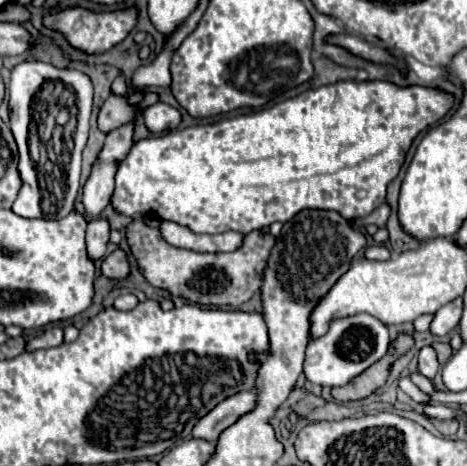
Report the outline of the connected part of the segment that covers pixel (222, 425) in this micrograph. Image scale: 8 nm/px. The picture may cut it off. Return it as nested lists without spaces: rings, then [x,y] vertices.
[[[237,392],[217,404],[207,416],[193,426],[193,438],[215,442],[219,434],[229,428],[239,416],[255,408],[255,392]]]

